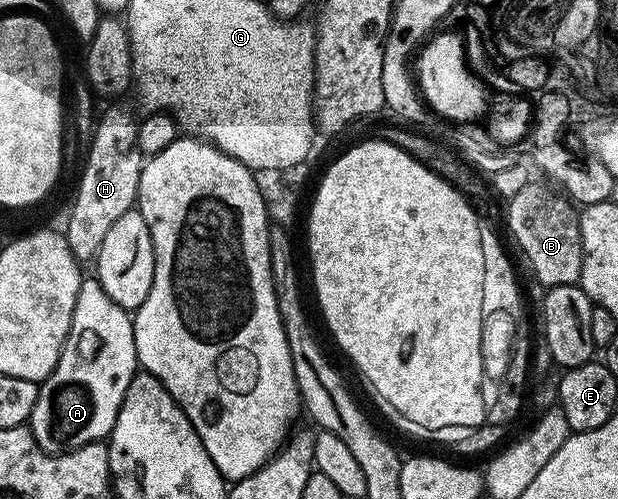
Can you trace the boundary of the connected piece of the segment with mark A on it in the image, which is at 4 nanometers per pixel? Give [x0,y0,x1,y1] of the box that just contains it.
[30,276,138,455]

